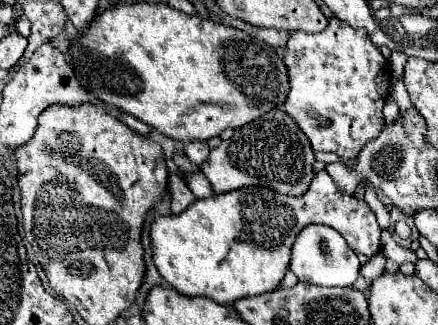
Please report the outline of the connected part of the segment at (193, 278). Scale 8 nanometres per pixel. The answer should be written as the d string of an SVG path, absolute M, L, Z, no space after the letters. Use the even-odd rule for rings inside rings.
M318 171L302 197L288 197L278 195L270 189L262 187L244 187L232 193L214 195L208 199L194 201L184 213L170 215L170 217L156 217L152 223L152 249L154 249L154 263L160 275L182 295L188 297L208 297L220 305L232 305L242 297L262 295L272 291L280 285L288 271L290 249L296 241L296 235L306 225L328 225L342 233L356 253L364 253L366 257L374 257L380 251L380 225L376 221L374 211L368 207L366 201L356 199L354 195L342 193L332 177L326 171Z

